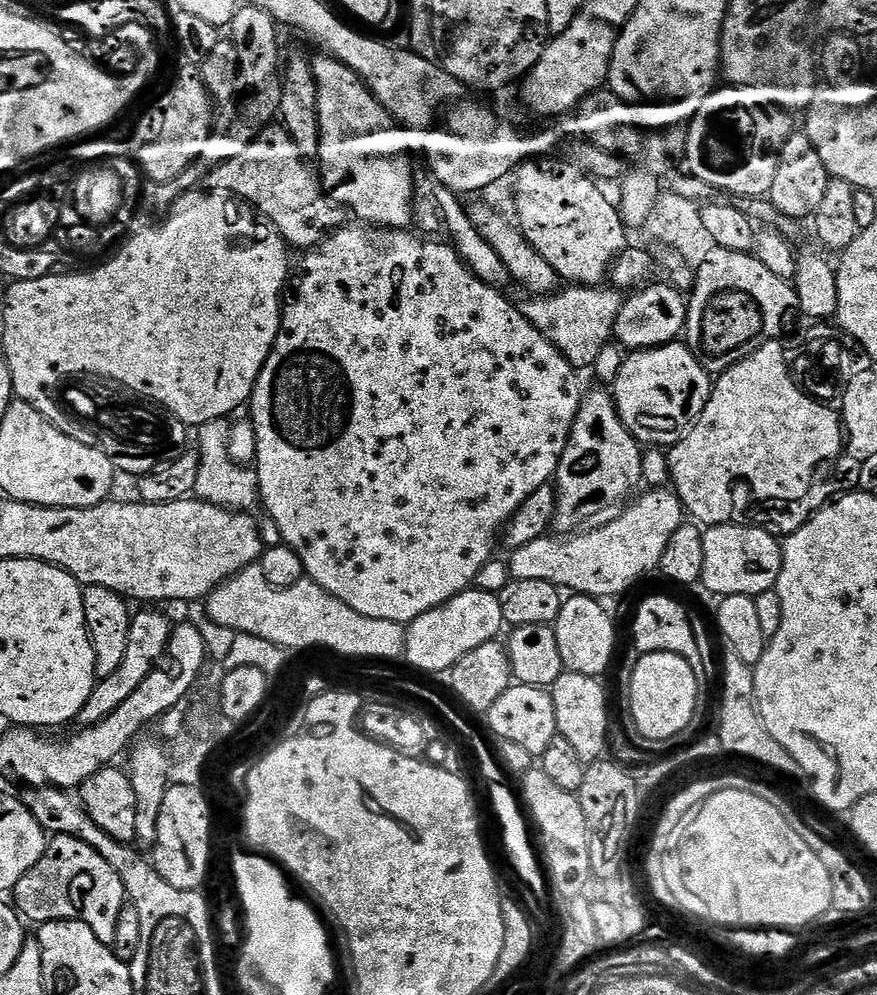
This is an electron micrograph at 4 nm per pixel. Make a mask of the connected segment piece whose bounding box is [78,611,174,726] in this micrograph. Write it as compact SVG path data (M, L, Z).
M137 611L133 615L130 638L126 638L126 658L122 658L122 666L118 666L118 670L114 670L110 678L97 683L86 706L82 706L80 711L78 720L81 725L97 724L110 718L110 714L114 714L114 710L118 710L118 706L122 706L122 702L126 702L126 698L130 698L130 694L134 694L134 690L138 690L138 686L146 682L148 675L165 659L173 627L174 620L164 612Z

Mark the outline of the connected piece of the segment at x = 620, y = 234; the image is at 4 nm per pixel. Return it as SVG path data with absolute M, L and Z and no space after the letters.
M556 159L529 162L515 173L515 219L534 250L554 266L561 281L572 286L603 285L620 253L629 247L629 233L620 219L619 207L608 201L600 189L603 187L567 159Z

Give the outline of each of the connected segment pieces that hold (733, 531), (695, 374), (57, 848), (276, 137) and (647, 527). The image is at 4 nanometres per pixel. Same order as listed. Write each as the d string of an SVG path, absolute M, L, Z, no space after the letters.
M713 524L705 527L703 534L706 562L702 588L713 592L716 598L734 594L755 598L775 589L784 554L781 541L772 533L746 524Z
M673 342L661 348L646 348L625 355L624 365L614 382L616 409L630 434L644 446L671 446L690 431L712 396L713 377L688 349L687 343Z
M52 836L40 861L18 882L15 896L15 907L25 921L33 920L33 925L39 926L52 920L77 920L90 926L96 937L109 946L126 902L124 883L114 866L77 836Z
M269 126L239 158L212 169L202 181L203 191L227 194L249 206L284 235L293 249L311 250L324 237L345 227L350 213L324 190L313 165L299 153L294 139L283 126Z
M657 487L646 492L648 493L637 504L629 503L617 520L612 520L601 528L589 527L556 538L560 540L552 540L553 537L547 535L541 540L526 542L526 546L521 548L511 549L508 568L513 580L538 578L541 582L555 584L561 590L569 588L569 593L597 598L616 596L619 592L626 591L631 584L638 583L651 568L653 571L659 565L670 538L674 538L686 520L684 505L680 503L680 497L675 491Z

